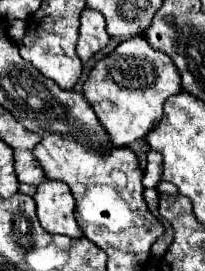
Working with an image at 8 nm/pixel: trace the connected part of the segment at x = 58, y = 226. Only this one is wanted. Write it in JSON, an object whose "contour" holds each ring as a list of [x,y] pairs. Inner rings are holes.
{"contour":[[[45,178],[43,184],[37,186],[33,196],[37,204],[37,218],[41,226],[51,234],[65,234],[71,238],[83,236],[81,228],[75,220],[75,200],[67,184],[59,180]]]}

